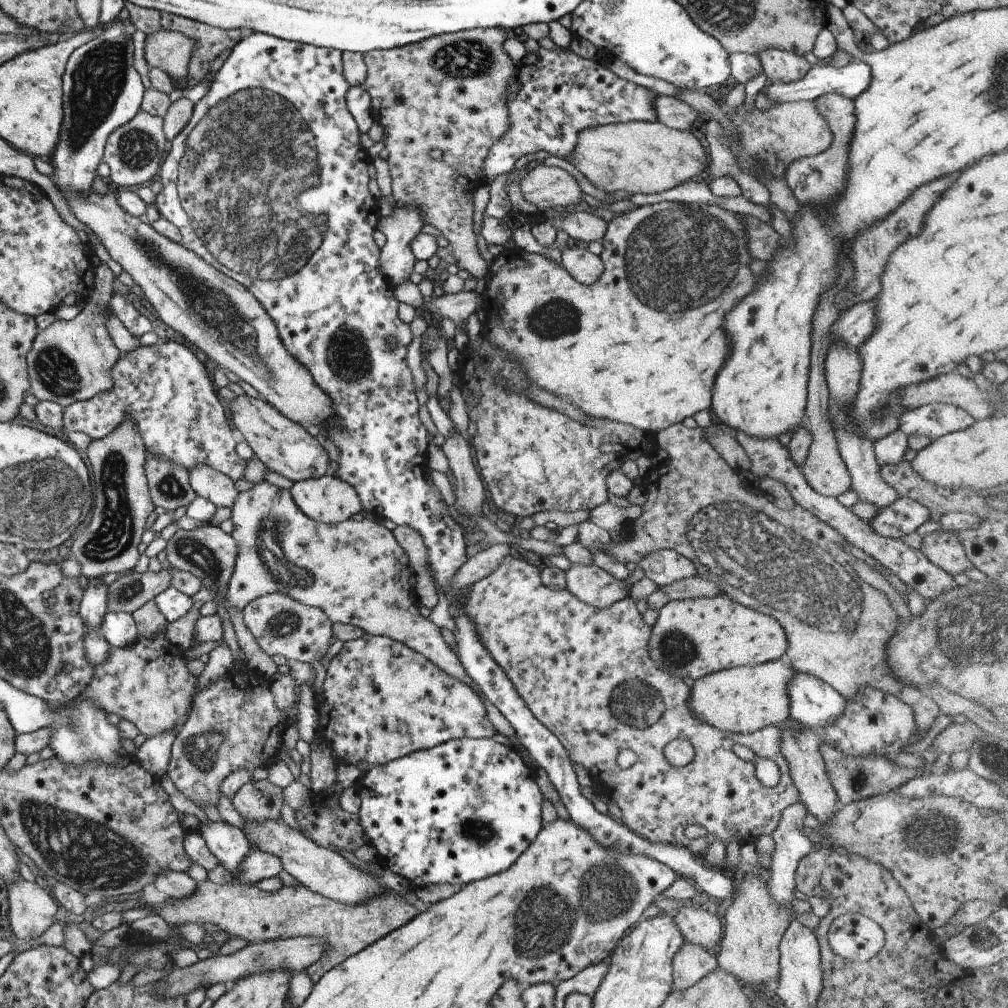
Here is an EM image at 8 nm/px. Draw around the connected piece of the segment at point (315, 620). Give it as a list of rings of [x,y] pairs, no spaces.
[[[278,592],[255,598],[244,608],[242,616],[247,629],[254,634],[258,646],[261,646],[268,656],[278,654],[288,660],[320,662],[330,648],[333,622],[326,613],[314,606],[296,602],[286,594]]]

